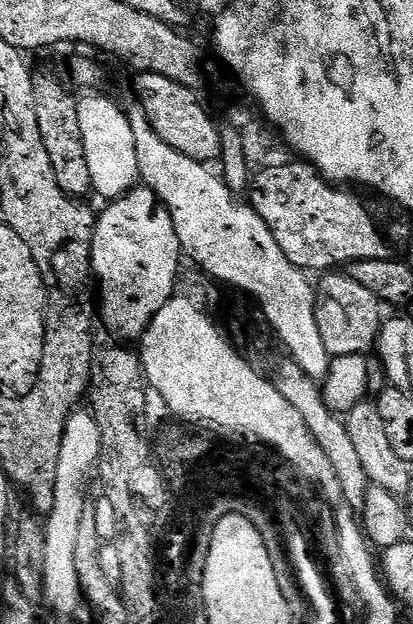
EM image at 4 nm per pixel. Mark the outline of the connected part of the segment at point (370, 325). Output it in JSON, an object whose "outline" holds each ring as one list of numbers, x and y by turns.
{"outline":[[324,273,319,276,320,284,315,284,316,292,316,316,318,317,318,329,322,332,322,341,326,344,326,349,332,356,338,355,364,355,367,347,371,348,376,340,380,338,382,326,382,304,370,289,365,289,362,285,357,285,355,281,350,281,347,273]]}

